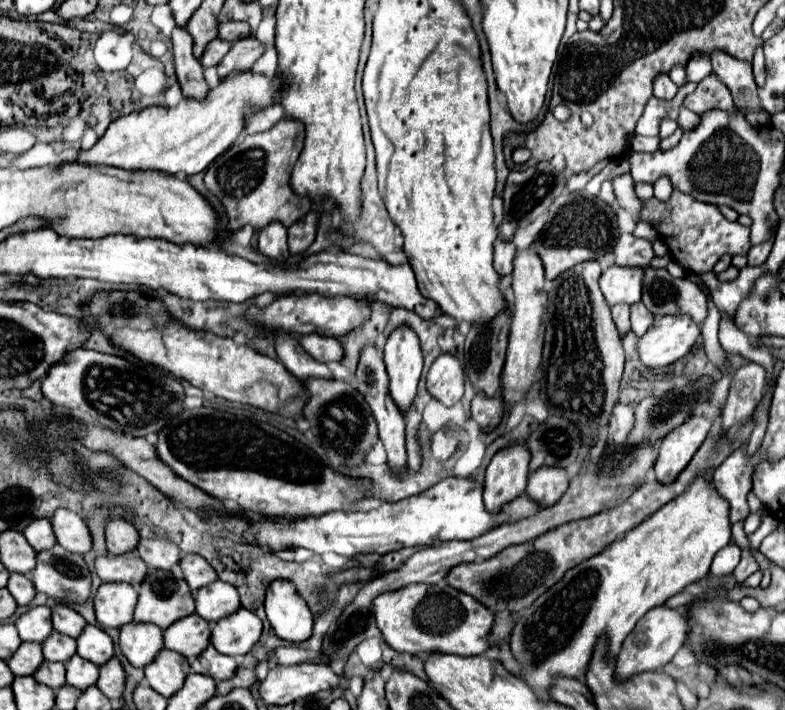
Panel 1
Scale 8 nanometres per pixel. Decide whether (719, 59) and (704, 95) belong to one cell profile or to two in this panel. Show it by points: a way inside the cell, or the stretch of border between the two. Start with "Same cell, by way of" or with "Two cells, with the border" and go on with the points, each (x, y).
Two cells, with the border (712, 73), (715, 73), (717, 78), (720, 78), (721, 82), (727, 86), (732, 94), (736, 109)

